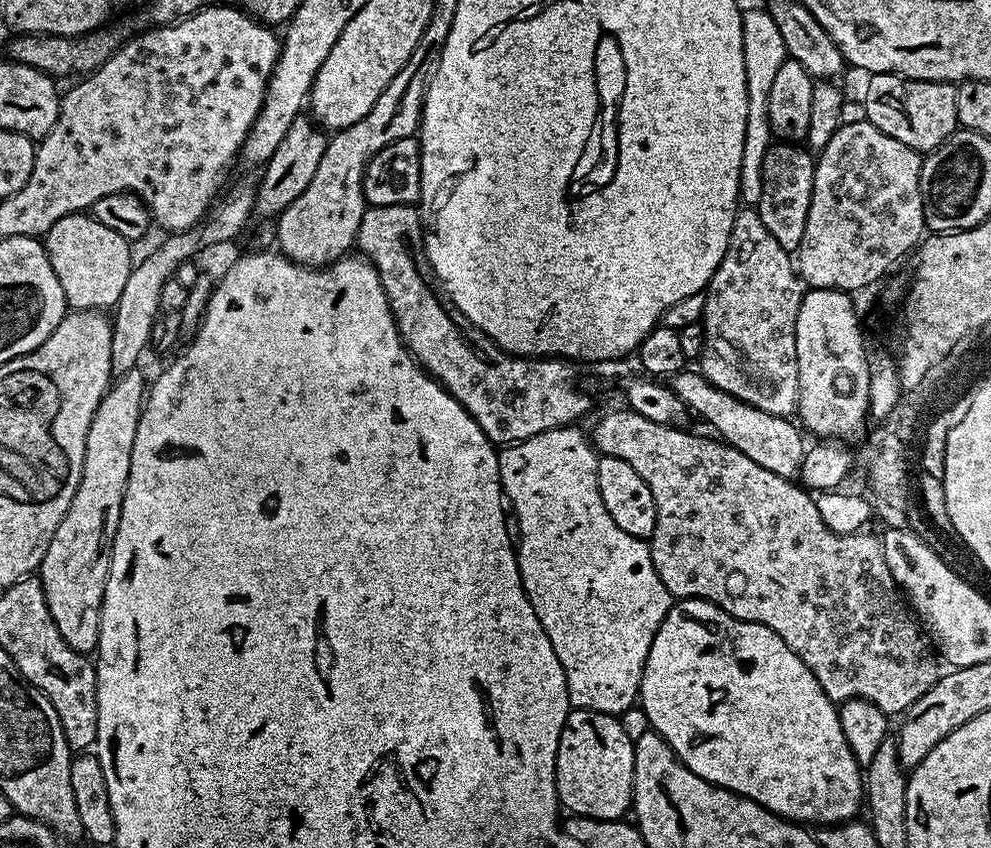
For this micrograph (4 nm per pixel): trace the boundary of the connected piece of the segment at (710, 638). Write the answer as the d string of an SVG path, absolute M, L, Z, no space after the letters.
M677 599L666 614L650 646L650 654L646 658L640 683L638 704L646 714L649 729L657 732L672 747L678 759L690 770L694 770L694 774L698 774L698 778L750 798L766 810L770 810L775 816L781 816L782 819L793 821L801 826L812 826L812 823L816 823L816 826L827 826L851 821L855 817L852 815L859 808L861 811L864 800L862 765L854 758L846 742L846 734L842 734L837 705L828 697L826 690L818 686L818 678L810 674L810 666L806 666L806 662L802 662L802 658L798 658L798 654L794 654L794 650L790 650L790 646L786 646L786 642L782 642L782 638L778 638L778 634L774 634L774 630L770 630L764 624L734 618L708 600Z

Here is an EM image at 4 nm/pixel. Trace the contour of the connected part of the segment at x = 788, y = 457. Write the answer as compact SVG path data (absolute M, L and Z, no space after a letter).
M681 370L671 377L671 390L674 394L678 394L678 398L682 398L684 405L691 411L693 408L713 428L711 431L718 434L719 439L742 450L746 458L758 462L758 466L770 470L770 474L792 478L799 473L806 443L804 444L803 438L800 437L801 429L795 423L792 425L793 421L789 417L766 414L766 410L758 410L734 398L732 394L726 394L726 390L718 390L718 386L714 386L700 375L699 371L688 371Z

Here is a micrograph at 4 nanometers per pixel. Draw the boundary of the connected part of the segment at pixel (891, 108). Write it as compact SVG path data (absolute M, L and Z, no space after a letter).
M877 72L869 75L867 80L868 85L864 88L863 115L874 126L878 126L882 134L890 134L890 138L898 138L898 142L906 142L906 146L910 146L914 151L927 154L957 131L958 105L954 102L955 83L942 80L911 80L908 76L898 76L895 72Z

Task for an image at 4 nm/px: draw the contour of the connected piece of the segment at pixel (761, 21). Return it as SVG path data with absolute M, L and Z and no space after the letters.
M763 7L747 9L742 18L742 46L746 62L746 90L748 91L748 125L746 138L742 146L742 170L740 171L740 200L745 205L755 206L762 198L762 158L766 140L756 136L756 132L765 131L768 123L767 100L770 98L771 86L777 77L778 68L786 59L782 34L774 26L774 18Z

